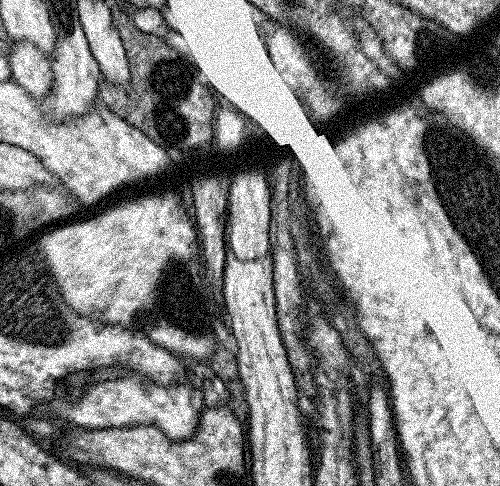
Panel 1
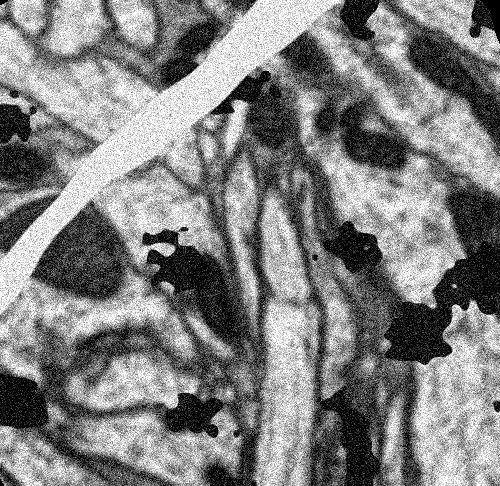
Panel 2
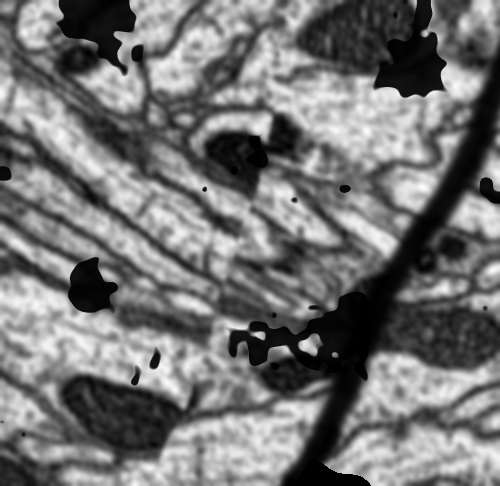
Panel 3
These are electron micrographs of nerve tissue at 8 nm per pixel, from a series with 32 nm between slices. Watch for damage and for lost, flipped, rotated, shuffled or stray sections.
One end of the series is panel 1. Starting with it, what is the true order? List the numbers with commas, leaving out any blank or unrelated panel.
1, 2, 3

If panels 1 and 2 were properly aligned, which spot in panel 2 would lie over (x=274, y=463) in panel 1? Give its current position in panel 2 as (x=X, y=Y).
(x=273, y=485)

